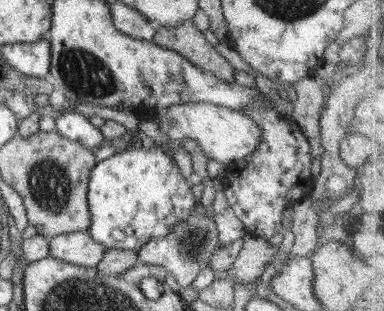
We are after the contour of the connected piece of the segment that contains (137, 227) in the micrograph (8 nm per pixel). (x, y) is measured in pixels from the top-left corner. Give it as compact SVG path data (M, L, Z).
M128 148L99 161L88 183L91 215L90 234L106 250L138 251L153 237L167 237L177 225L191 217L196 203L192 183L181 175L166 148Z

